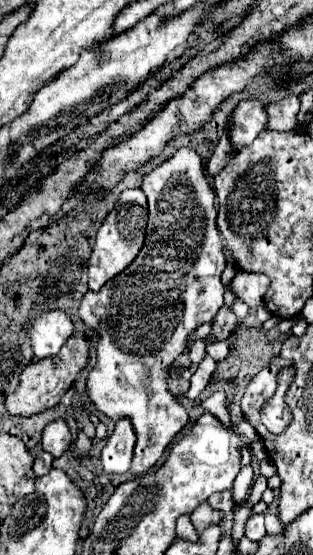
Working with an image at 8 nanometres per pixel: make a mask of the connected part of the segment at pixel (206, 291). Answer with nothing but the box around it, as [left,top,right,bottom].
[80,148,226,474]

